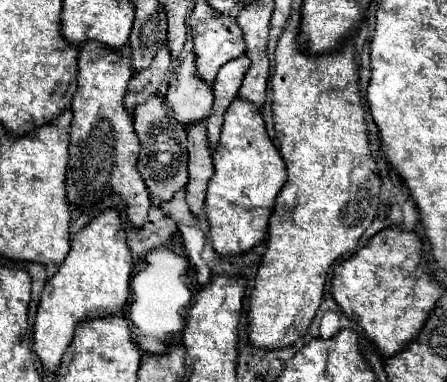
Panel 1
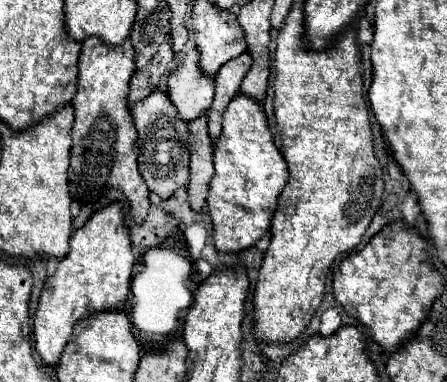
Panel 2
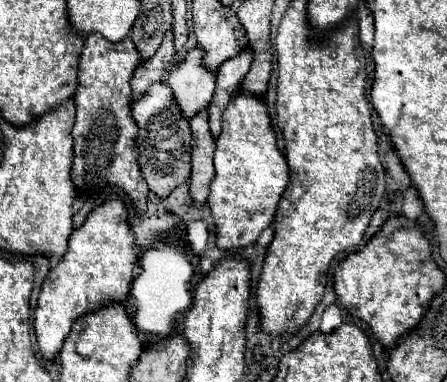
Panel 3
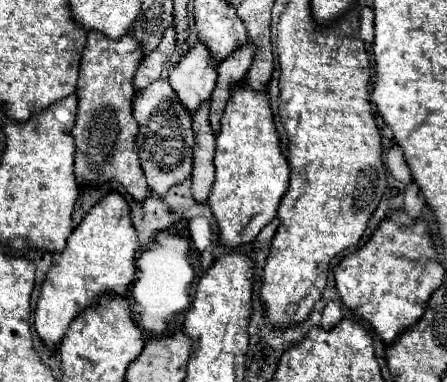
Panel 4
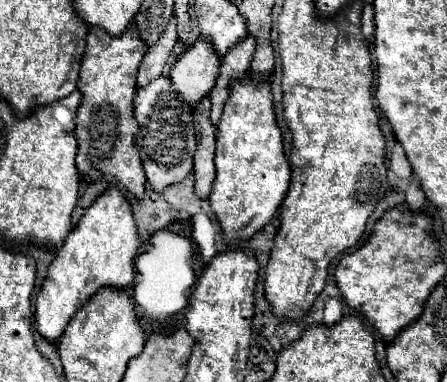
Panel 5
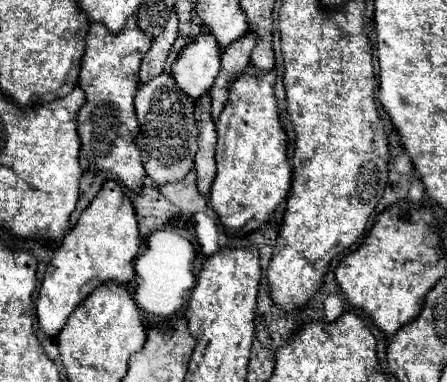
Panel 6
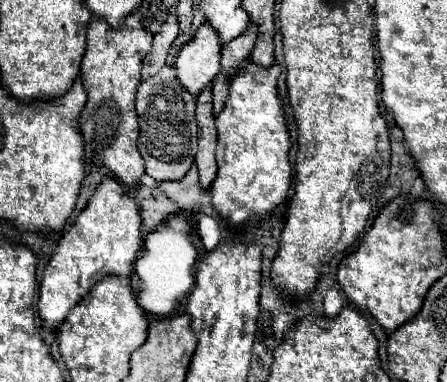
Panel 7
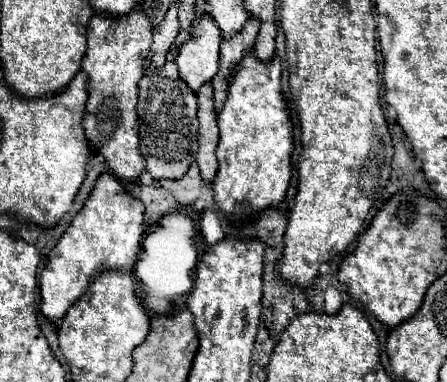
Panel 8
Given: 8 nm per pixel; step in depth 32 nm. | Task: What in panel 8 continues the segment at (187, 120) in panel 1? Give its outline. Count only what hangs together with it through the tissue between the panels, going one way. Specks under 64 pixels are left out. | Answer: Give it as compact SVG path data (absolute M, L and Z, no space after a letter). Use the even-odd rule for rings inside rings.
M202 14L198 24L190 32L190 40L182 44L176 56L176 64L182 80L198 92L198 88L212 80L218 72L218 48L220 48L220 28L216 22Z

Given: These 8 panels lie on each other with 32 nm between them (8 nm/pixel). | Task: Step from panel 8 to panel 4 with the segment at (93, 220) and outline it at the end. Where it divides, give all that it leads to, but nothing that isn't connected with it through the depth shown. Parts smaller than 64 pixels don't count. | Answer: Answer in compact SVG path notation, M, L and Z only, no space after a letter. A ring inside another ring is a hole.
M112 190L94 204L82 222L72 230L66 240L66 248L58 254L46 274L34 314L34 328L46 348L56 350L74 316L78 316L82 308L92 304L102 292L128 292L128 286L134 282L138 248L140 242L130 218L130 206L116 190Z

